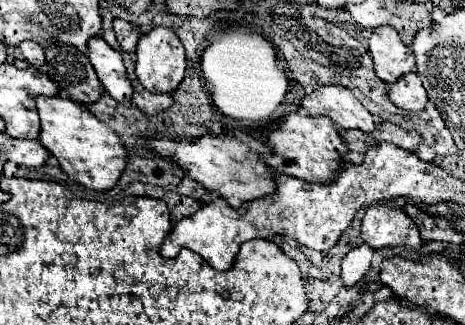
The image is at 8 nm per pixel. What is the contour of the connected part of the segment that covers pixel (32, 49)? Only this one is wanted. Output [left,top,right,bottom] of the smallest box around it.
[19,41,45,67]

